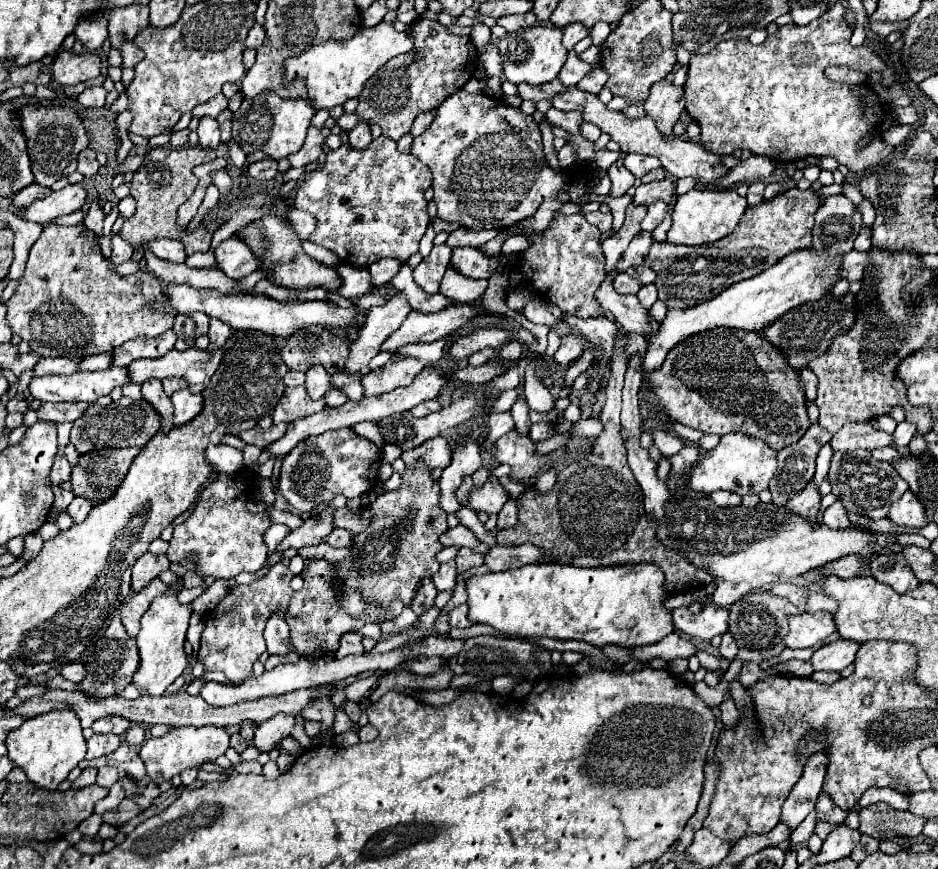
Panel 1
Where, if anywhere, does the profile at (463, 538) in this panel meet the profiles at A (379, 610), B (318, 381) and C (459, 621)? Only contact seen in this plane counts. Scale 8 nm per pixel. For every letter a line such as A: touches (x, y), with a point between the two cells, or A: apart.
A: touches (439, 539)
B: apart
C: apart

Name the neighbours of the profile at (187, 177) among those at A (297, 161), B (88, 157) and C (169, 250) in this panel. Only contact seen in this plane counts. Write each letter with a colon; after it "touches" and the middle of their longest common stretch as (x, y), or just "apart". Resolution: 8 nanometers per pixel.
A: apart
B: apart
C: touches (172, 239)

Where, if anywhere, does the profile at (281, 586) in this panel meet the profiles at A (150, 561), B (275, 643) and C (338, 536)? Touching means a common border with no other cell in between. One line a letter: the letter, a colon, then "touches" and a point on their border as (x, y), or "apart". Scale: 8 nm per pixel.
A: apart
B: touches (265, 625)
C: apart

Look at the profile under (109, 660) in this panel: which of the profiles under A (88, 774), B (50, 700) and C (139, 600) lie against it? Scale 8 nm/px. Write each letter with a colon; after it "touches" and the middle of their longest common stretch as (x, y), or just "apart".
A: apart
B: touches (93, 697)
C: touches (125, 627)

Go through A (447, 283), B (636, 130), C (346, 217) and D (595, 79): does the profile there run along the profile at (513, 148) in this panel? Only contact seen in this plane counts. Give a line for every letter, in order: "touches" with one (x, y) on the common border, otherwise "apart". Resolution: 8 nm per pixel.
A: apart
B: apart
C: touches (425, 164)
D: apart

